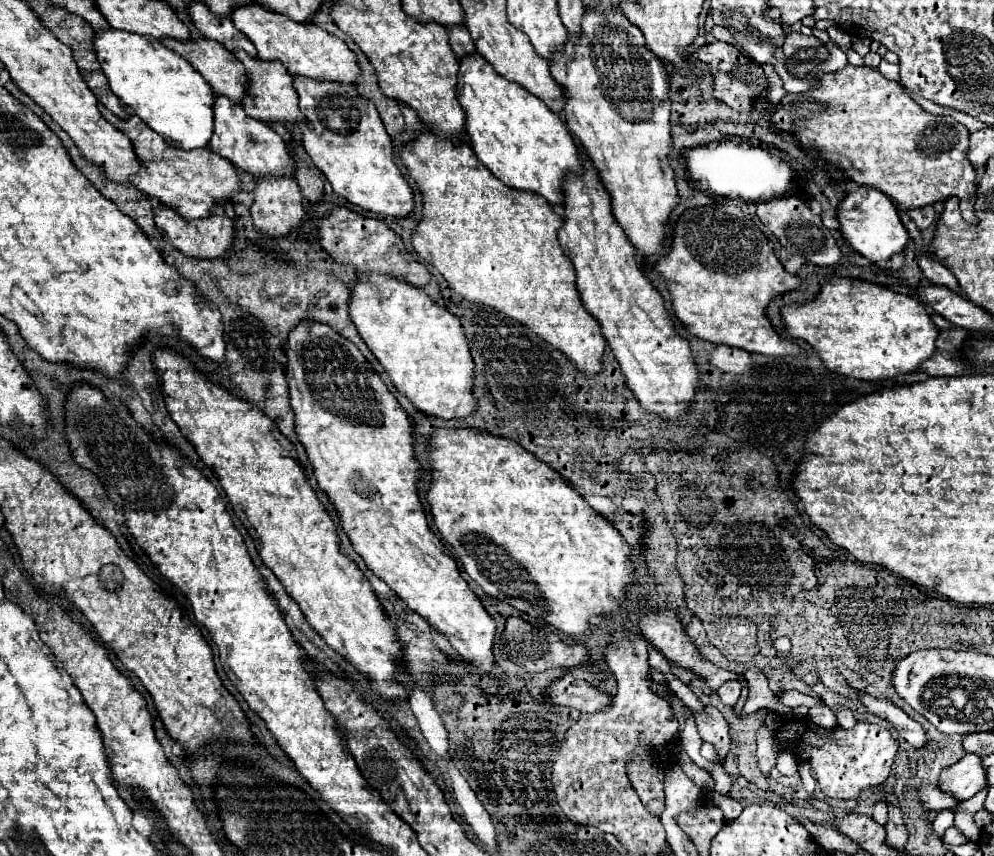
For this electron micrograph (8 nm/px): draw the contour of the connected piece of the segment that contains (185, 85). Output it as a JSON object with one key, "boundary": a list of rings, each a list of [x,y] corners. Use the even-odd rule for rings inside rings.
{"boundary":[[[102,29],[94,31],[94,51],[100,61],[100,67],[104,75],[108,77],[110,89],[114,95],[128,107],[134,109],[134,113],[158,135],[162,135],[170,145],[178,149],[202,149],[208,147],[210,135],[212,135],[212,123],[214,123],[214,91],[212,87],[200,77],[200,73],[178,53],[172,49],[166,49],[158,39],[152,39],[148,35],[138,35],[130,31],[120,29]]]}

